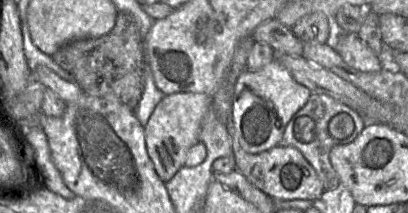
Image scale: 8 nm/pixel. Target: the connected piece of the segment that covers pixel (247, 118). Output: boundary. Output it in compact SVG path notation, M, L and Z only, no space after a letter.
M276 59L260 70L243 71L235 84L232 106L232 120L240 147L247 153L260 154L279 146L288 122L308 102L311 94Z

